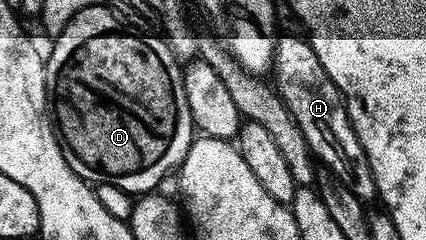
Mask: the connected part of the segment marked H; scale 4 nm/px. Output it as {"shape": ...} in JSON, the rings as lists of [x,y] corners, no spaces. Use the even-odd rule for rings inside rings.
{"shape":[[[281,35],[276,41],[274,87],[280,94],[280,101],[288,107],[294,122],[298,122],[315,159],[323,167],[325,164],[332,171],[329,173],[347,186],[361,202],[375,201],[376,183],[362,142],[348,117],[348,105],[344,102],[344,96],[330,74],[326,74],[322,62],[318,62],[318,54],[314,54],[311,43],[303,35],[300,36]]]}

